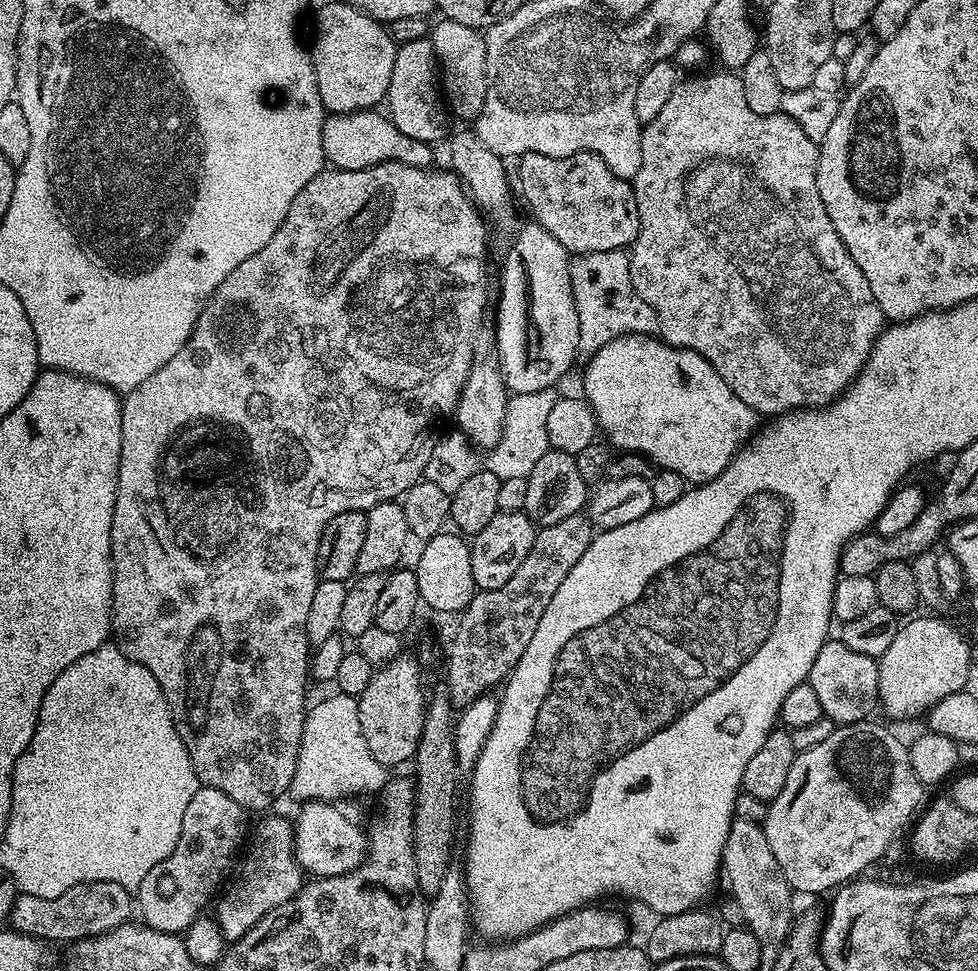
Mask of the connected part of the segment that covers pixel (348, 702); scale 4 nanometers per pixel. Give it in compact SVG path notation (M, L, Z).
M337 692L331 695L313 708L311 705L305 715L298 762L286 793L297 804L304 804L309 800L338 802L340 798L362 791L379 792L390 779L389 769L374 758L362 736L357 697Z

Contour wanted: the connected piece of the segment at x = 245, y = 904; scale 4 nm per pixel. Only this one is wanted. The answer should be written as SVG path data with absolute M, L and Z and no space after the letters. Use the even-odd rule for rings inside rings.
M268 816L265 820L257 822L256 829L254 827L251 829L246 851L238 864L238 871L227 885L228 893L215 901L217 904L214 919L225 941L235 942L242 938L246 930L254 927L270 910L282 906L300 892L302 869L296 863L296 852L292 849L293 827L291 819L283 820L280 816Z

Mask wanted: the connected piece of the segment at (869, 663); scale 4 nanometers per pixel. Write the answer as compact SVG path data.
M829 638L822 650L818 650L818 658L814 658L814 666L810 666L806 683L814 686L824 715L835 724L858 724L867 721L872 711L877 711L879 669L879 663L873 657L850 650L838 638Z

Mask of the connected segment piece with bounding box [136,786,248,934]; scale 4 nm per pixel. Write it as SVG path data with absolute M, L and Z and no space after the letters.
M202 786L195 792L182 816L182 829L174 850L146 874L136 889L136 910L148 928L162 933L182 934L193 921L199 919L202 908L209 899L210 902L215 897L214 892L220 886L222 888L233 873L248 834L246 816L246 810L222 793L222 790Z

